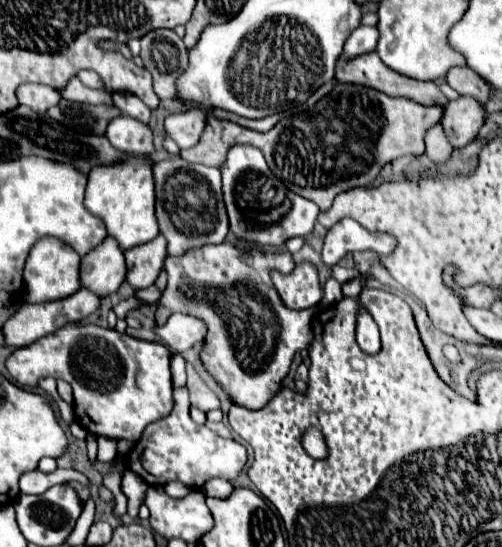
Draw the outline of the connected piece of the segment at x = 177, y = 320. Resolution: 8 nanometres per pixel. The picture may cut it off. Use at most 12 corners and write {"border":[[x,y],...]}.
{"border":[[174,313],[160,339],[184,353],[206,339],[200,317]]}

